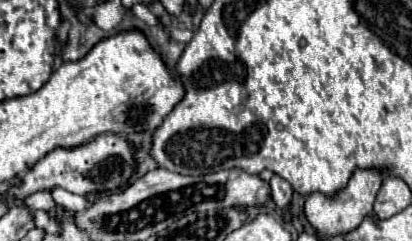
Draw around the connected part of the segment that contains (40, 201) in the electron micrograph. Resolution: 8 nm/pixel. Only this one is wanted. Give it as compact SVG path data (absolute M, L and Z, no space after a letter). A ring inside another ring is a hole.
M42 190L42 192L34 192L30 198L28 198L28 206L30 208L36 208L36 210L46 210L50 212L54 208L54 200L50 196L50 192Z

